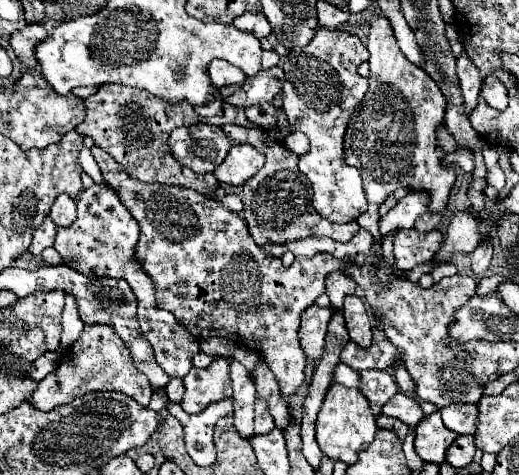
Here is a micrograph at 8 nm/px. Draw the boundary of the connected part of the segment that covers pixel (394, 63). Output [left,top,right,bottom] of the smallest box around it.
[344,16,454,266]

